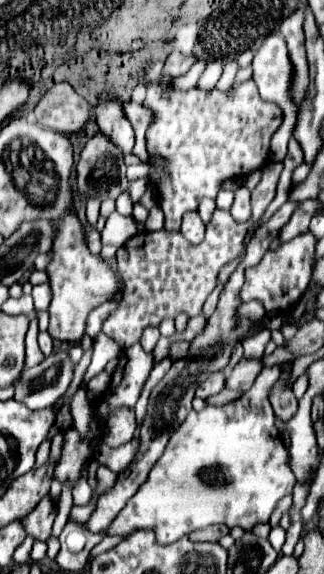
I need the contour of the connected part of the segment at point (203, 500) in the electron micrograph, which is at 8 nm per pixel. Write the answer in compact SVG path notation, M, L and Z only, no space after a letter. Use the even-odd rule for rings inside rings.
M281 366L263 368L253 388L243 394L243 398L223 404L223 406L205 406L201 412L191 410L185 422L171 434L171 440L165 448L165 454L149 472L145 484L137 494L127 502L127 506L117 514L117 518L107 528L107 534L127 536L139 528L155 528L157 540L169 544L179 540L183 534L201 530L213 524L225 524L229 528L241 526L251 530L257 522L269 522L269 516L277 502L291 494L295 476L287 466L287 448L281 442L281 434L275 428L275 414L269 404L269 390L281 378ZM207 472L221 472L223 482L209 480Z

